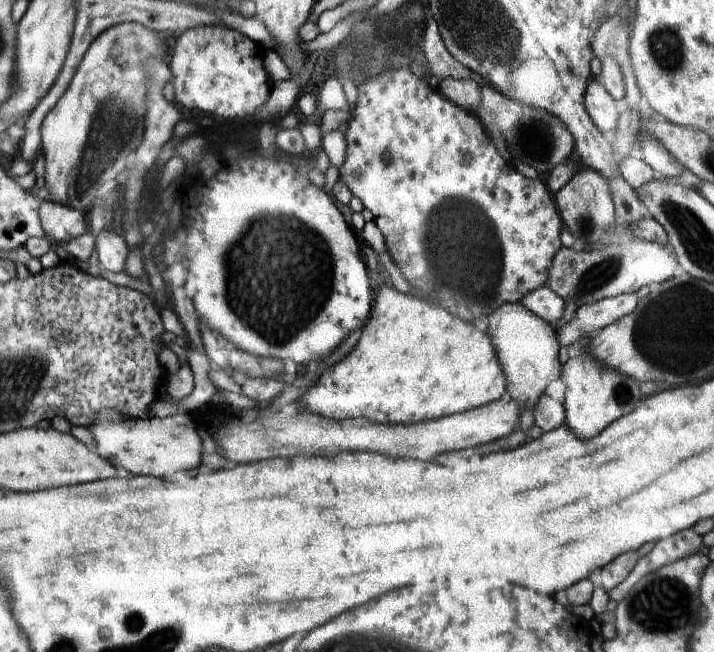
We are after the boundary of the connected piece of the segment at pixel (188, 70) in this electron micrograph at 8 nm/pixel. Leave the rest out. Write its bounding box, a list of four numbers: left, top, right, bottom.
[167,23,271,120]

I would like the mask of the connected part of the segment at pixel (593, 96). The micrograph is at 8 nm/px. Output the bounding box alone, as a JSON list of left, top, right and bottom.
[585,80,619,137]

